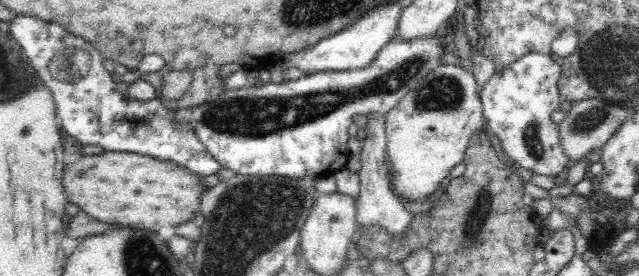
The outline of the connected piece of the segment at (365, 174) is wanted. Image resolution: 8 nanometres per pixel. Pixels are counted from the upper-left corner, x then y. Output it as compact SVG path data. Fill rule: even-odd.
M369 113L368 124L365 131L367 137L362 141L362 150L355 158L359 159L359 167L356 169L360 177L360 194L356 199L356 226L371 227L381 226L385 233L393 236L393 240L398 241L402 233L410 224L413 213L406 210L398 197L389 188L388 166L386 160L387 135L386 118L380 113Z

